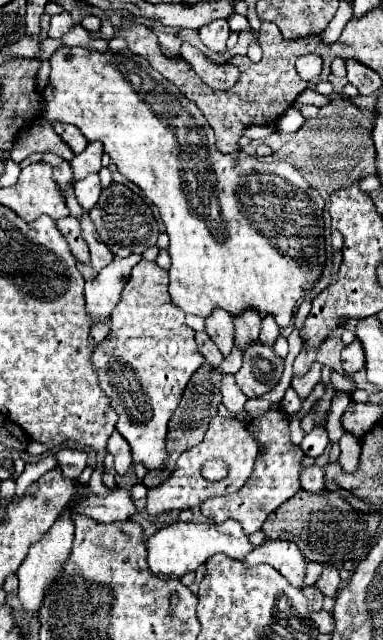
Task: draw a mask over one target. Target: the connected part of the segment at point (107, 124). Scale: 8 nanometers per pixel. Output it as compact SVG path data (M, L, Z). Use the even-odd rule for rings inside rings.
M61 46L57 52L51 56L51 84L55 86L55 96L45 100L45 118L55 122L67 122L73 124L81 130L81 134L89 142L103 142L105 152L111 156L113 164L119 168L119 172L137 184L145 196L151 198L151 202L159 208L159 214L167 226L167 234L171 238L169 242L169 256L171 256L171 268L169 268L169 294L171 300L175 302L177 308L181 308L187 314L197 314L197 316L209 316L211 308L225 308L229 314L239 314L245 306L255 308L261 316L273 314L277 324L283 328L291 322L293 308L297 306L299 298L319 280L323 264L325 264L325 236L323 236L323 206L325 200L319 196L315 188L307 184L307 180L301 176L297 168L293 168L287 162L259 162L253 156L247 156L245 152L233 152L233 154L221 154L215 148L215 136L207 120L203 118L201 110L187 100L173 82L165 80L145 58L133 54L131 50L119 50L119 52L97 52L97 50L87 50L87 48L69 48Z

